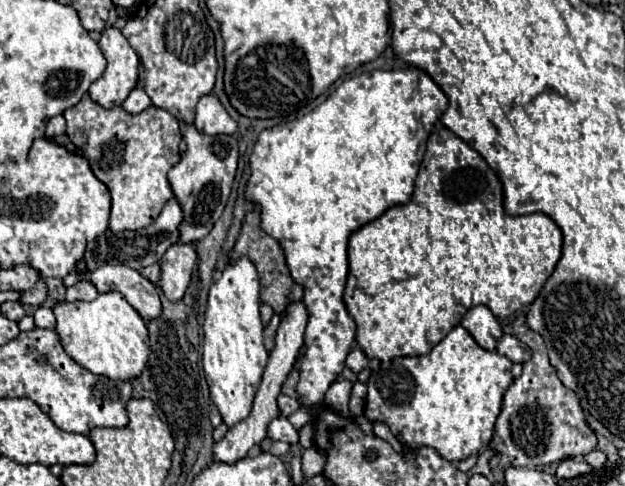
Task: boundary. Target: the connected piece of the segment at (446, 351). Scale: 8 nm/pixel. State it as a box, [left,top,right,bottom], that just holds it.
[365,326,511,462]

